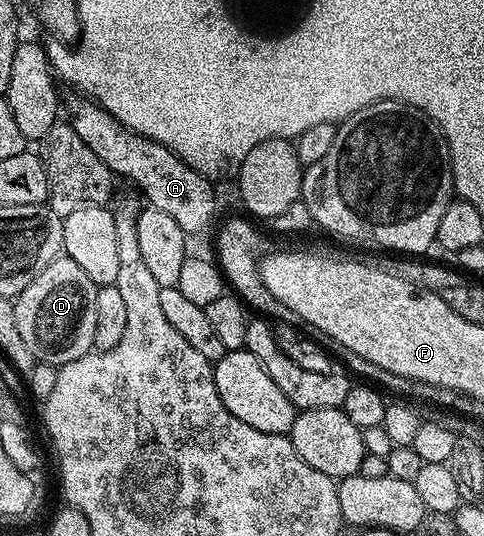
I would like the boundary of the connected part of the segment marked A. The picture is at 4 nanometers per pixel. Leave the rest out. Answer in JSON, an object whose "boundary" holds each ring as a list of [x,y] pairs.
{"boundary":[[[83,97],[72,98],[76,99],[70,100],[69,103],[67,100],[66,103],[67,122],[72,124],[74,133],[78,133],[78,137],[82,137],[86,145],[90,145],[91,151],[98,156],[98,161],[102,161],[102,165],[106,165],[106,169],[110,169],[113,176],[120,178],[121,175],[122,178],[129,179],[148,198],[147,202],[151,206],[162,209],[162,213],[170,213],[170,217],[174,217],[174,221],[178,221],[178,225],[182,225],[182,229],[189,236],[196,235],[211,225],[212,218],[216,215],[216,195],[212,192],[213,184],[209,180],[199,175],[194,169],[190,169],[190,165],[186,165],[186,161],[179,159],[170,149],[166,149],[166,145],[141,135],[135,135],[129,127],[121,125],[100,104]]]}

